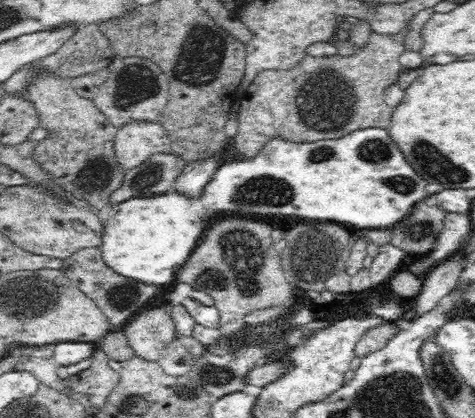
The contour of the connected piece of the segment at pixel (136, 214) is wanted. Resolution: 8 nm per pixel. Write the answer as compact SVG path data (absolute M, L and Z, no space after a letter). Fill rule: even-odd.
M377 127L354 130L341 138L315 142L293 142L273 136L256 152L253 160L233 160L217 168L200 195L186 196L182 191L171 190L143 198L129 198L117 206L111 206L99 246L103 260L115 273L159 288L176 282L175 275L202 240L205 228L213 224L213 218L217 216L242 214L248 218L261 218L283 214L351 224L357 228L393 228L411 214L414 204L430 196L425 189L425 179L411 170L411 164L401 158L403 154L393 146L394 142L388 138L387 130ZM371 154L389 154L391 158L367 158Z

